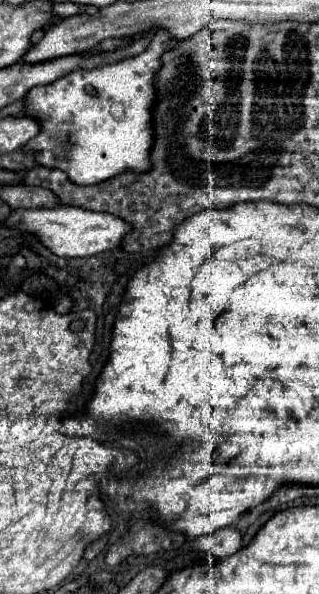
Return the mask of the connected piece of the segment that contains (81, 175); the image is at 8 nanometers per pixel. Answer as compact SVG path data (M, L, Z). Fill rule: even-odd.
M160 29L154 35L147 49L135 57L121 61L105 63L93 69L77 69L57 79L51 85L35 87L25 99L25 107L19 117L35 117L41 123L41 131L31 139L23 149L35 153L35 161L49 169L61 169L69 175L75 185L95 185L127 171L145 173L151 169L151 143L153 143L153 105L155 105L155 75L159 71L161 55L171 49L175 39L169 31ZM87 87L93 87L95 93L87 93Z

